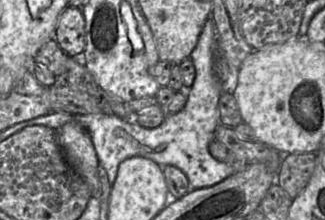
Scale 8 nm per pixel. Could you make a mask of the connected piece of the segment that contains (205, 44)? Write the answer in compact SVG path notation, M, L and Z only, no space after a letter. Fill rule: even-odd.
M212 16L203 27L198 43L190 55L195 66L195 79L189 88L185 107L176 114L167 114L164 121L156 128L145 128L139 123L129 123L111 112L94 114L70 114L65 112L50 112L43 116L19 123L22 129L26 126L44 125L59 130L71 120L77 121L89 133L100 166L108 175L112 185L116 179L120 163L132 156L141 156L161 165L173 165L181 169L187 176L190 189L211 187L229 176L234 171L225 161L212 157L208 147L215 140L215 130L220 125L218 101L223 92L223 83L214 70L218 51L218 36Z

